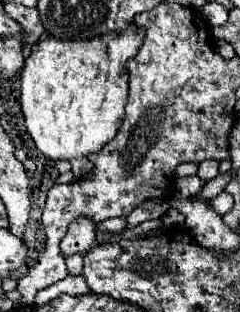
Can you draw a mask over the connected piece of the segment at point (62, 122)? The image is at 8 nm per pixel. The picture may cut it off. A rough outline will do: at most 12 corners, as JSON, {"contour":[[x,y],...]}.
{"contour":[[142,28],[46,36],[22,80],[36,148],[98,152],[118,132]]}

